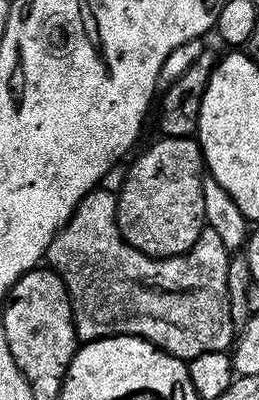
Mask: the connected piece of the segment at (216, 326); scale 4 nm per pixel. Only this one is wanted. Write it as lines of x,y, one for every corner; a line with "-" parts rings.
100,190
89,191
77,205
68,223
50,241
46,256
47,266
60,274
68,290
77,340
105,339
111,335
139,335
141,339
169,353
174,352
176,358
185,361
207,351
228,351
234,343
226,285
230,252
223,247
214,229
205,226
198,241
194,241
186,253
169,259
151,259
120,236
116,224
116,195

